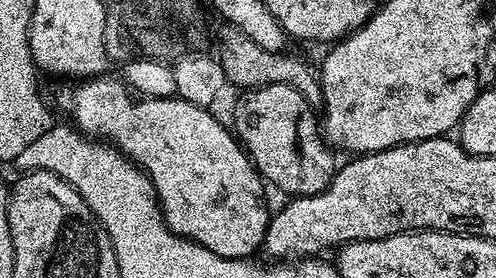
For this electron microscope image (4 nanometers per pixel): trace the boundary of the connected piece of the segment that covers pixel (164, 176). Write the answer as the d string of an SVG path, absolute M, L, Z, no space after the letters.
M110 76L79 80L74 85L76 87L70 93L73 124L87 137L101 139L125 153L150 176L162 207L162 218L173 233L191 238L221 257L253 258L254 252L263 248L272 213L266 210L266 201L262 198L264 178L255 169L242 142L210 114L209 108L186 102L182 95L137 97L117 76Z

